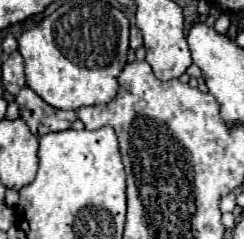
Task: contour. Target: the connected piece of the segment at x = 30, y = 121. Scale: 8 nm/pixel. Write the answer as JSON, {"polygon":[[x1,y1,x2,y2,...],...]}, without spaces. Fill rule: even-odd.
{"polygon":[[28,86,20,90,16,96,16,102,20,106,20,116,26,120,30,130,36,136,48,134,48,132,60,132,68,130,72,122,76,120,74,110,58,110,46,104,36,92,32,92]]}

